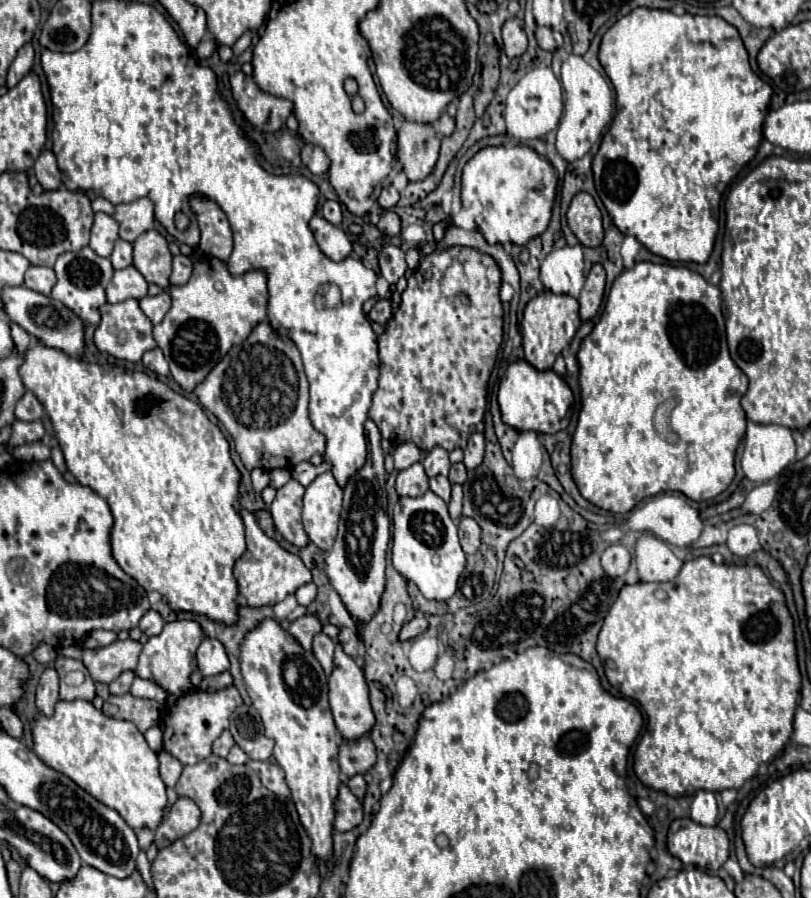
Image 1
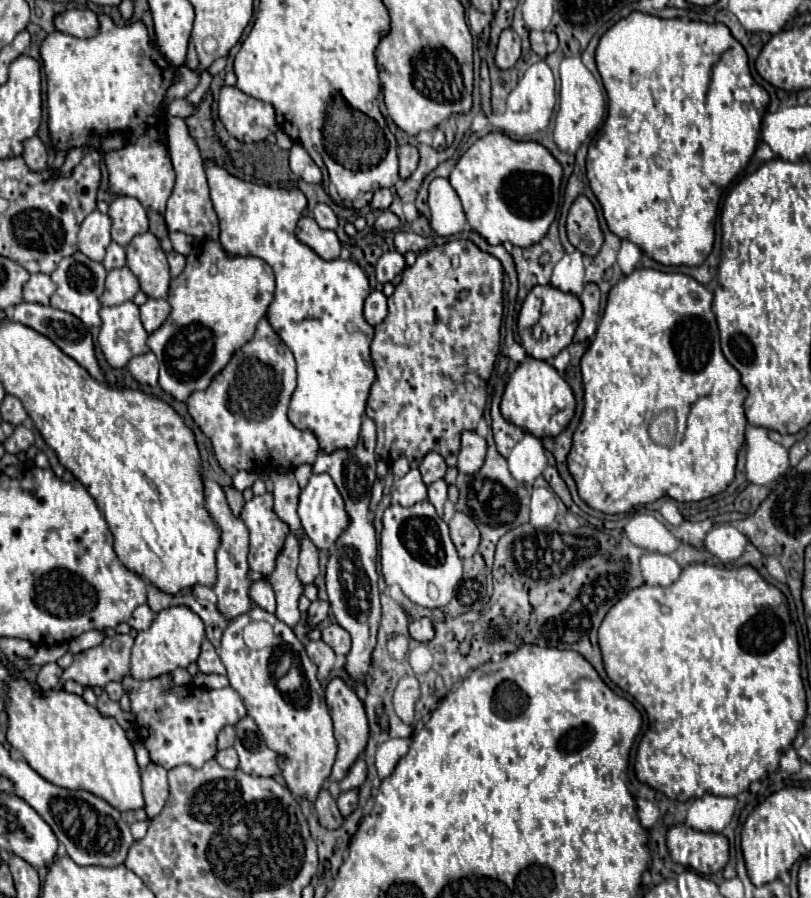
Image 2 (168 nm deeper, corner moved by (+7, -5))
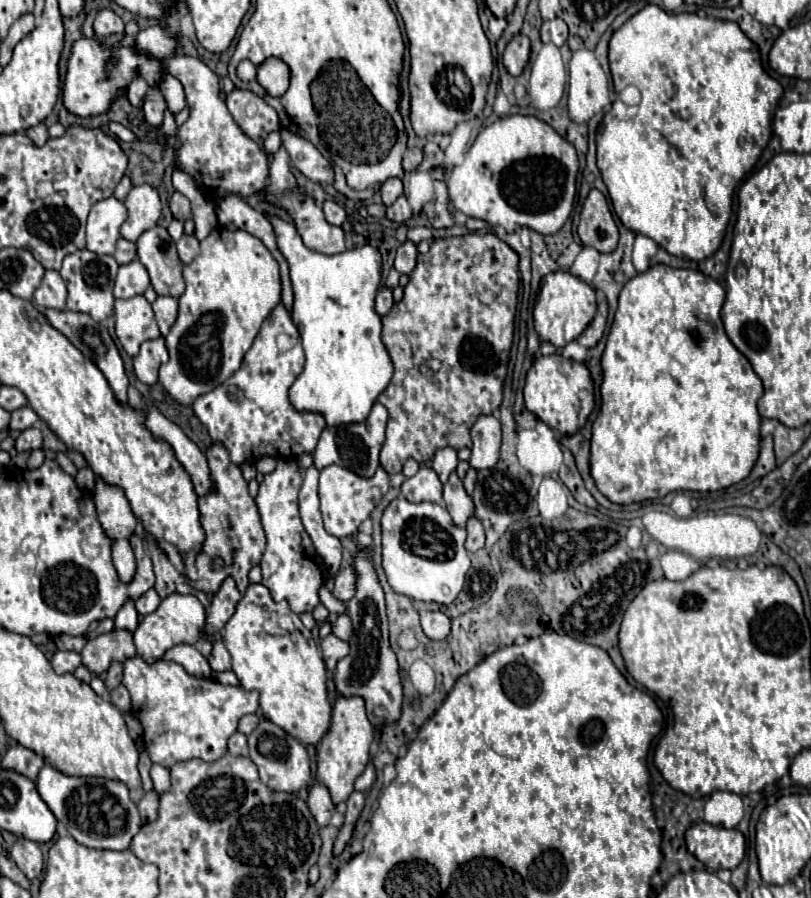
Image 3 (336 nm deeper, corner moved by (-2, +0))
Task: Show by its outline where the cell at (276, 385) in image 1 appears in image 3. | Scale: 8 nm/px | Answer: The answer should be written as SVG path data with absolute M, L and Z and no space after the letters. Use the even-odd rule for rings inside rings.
M278 303L262 323L262 329L250 351L244 355L240 369L220 387L200 395L192 405L198 421L208 429L214 441L222 441L226 445L230 459L236 465L242 465L244 461L258 461L264 455L276 459L296 459L300 453L312 453L320 431L326 427L320 413L296 411L288 401L288 389L304 369L304 351L302 345L296 343L292 349L282 353L276 345L276 335L280 333L300 341L298 329L282 303Z

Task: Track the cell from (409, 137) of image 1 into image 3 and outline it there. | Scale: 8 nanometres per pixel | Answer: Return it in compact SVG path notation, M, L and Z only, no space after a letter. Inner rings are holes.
M414 147L414 149L408 149L408 151L404 153L402 167L404 167L404 171L406 171L406 173L408 173L408 171L414 171L420 163L422 163L422 149Z

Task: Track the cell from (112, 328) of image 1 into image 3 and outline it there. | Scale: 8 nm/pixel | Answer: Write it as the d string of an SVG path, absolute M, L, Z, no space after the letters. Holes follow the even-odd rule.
M144 295L132 299L118 299L114 305L116 335L128 355L136 355L144 341L160 337L152 305Z

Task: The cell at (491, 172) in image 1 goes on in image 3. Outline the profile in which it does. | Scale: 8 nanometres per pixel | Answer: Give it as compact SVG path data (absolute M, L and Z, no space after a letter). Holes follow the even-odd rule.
M510 115L494 121L480 131L476 141L468 149L464 163L452 169L446 183L454 211L460 211L474 219L484 219L490 225L500 225L506 231L530 227L542 235L548 235L556 233L570 217L576 197L576 177L578 157L570 141L566 141L548 123L534 115Z

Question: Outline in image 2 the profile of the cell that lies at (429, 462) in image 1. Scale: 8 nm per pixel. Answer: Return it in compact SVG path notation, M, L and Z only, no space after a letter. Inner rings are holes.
M429 452L429 454L423 458L423 462L419 464L419 472L421 472L423 482L425 482L427 486L433 484L435 480L441 480L441 478L445 476L445 470L447 470L447 464L445 464L443 456L437 454L437 452Z

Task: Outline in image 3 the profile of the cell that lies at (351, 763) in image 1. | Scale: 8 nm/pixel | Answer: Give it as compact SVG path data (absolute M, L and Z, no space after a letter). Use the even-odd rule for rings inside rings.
M368 763L368 767L364 769L364 773L356 779L354 789L356 789L356 791L362 791L362 793L366 793L366 791L372 787L374 779L376 779L376 769L374 769L374 765L372 765L372 763Z

